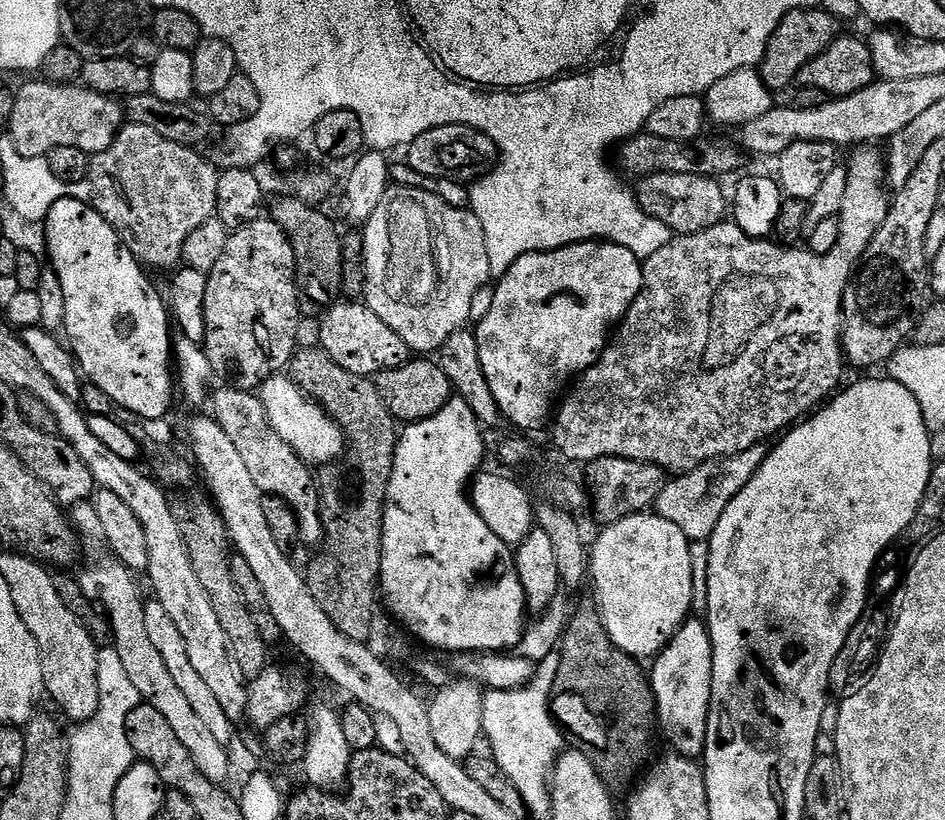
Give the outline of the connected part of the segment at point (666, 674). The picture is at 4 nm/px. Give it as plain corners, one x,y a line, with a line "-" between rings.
703,619
685,620
670,642
651,661
652,697
656,700
659,731
672,743
671,751
689,758
704,755
708,703
712,693
712,639

